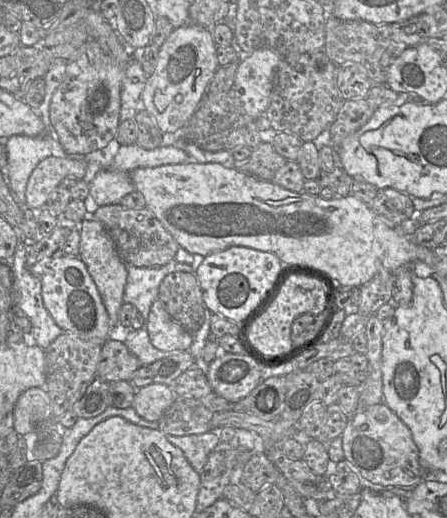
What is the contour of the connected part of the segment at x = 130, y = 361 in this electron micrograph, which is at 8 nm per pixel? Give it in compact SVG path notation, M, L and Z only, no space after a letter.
M108 339L100 353L96 376L106 382L129 381L140 367L124 342Z

